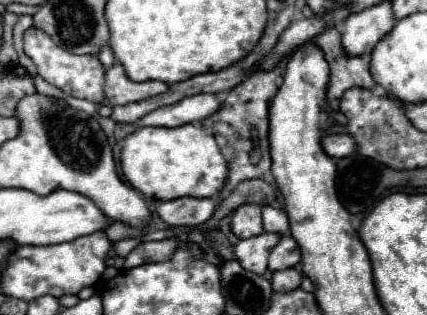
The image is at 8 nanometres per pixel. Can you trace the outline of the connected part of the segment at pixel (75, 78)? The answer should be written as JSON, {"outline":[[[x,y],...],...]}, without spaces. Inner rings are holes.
{"outline":[[[35,26],[25,30],[25,34],[23,34],[23,50],[35,62],[37,74],[45,82],[61,88],[63,92],[67,92],[73,98],[85,98],[85,100],[95,102],[95,104],[103,102],[103,98],[105,98],[103,96],[105,68],[103,68],[103,64],[99,62],[97,56],[75,56],[75,54],[69,54],[63,48],[57,48],[57,44],[53,44],[51,36],[41,32]]]}

